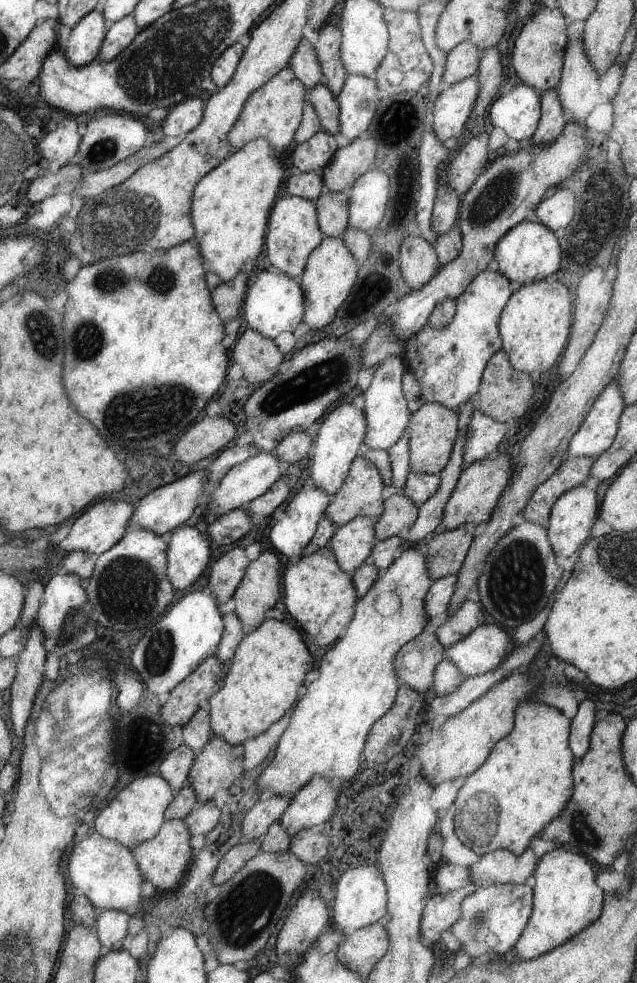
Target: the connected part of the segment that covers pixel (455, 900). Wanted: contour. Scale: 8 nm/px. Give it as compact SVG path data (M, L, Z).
M470 883L460 890L434 894L424 909L421 930L429 944L441 942L440 934L450 931L451 926L461 917L464 899L477 889Z

